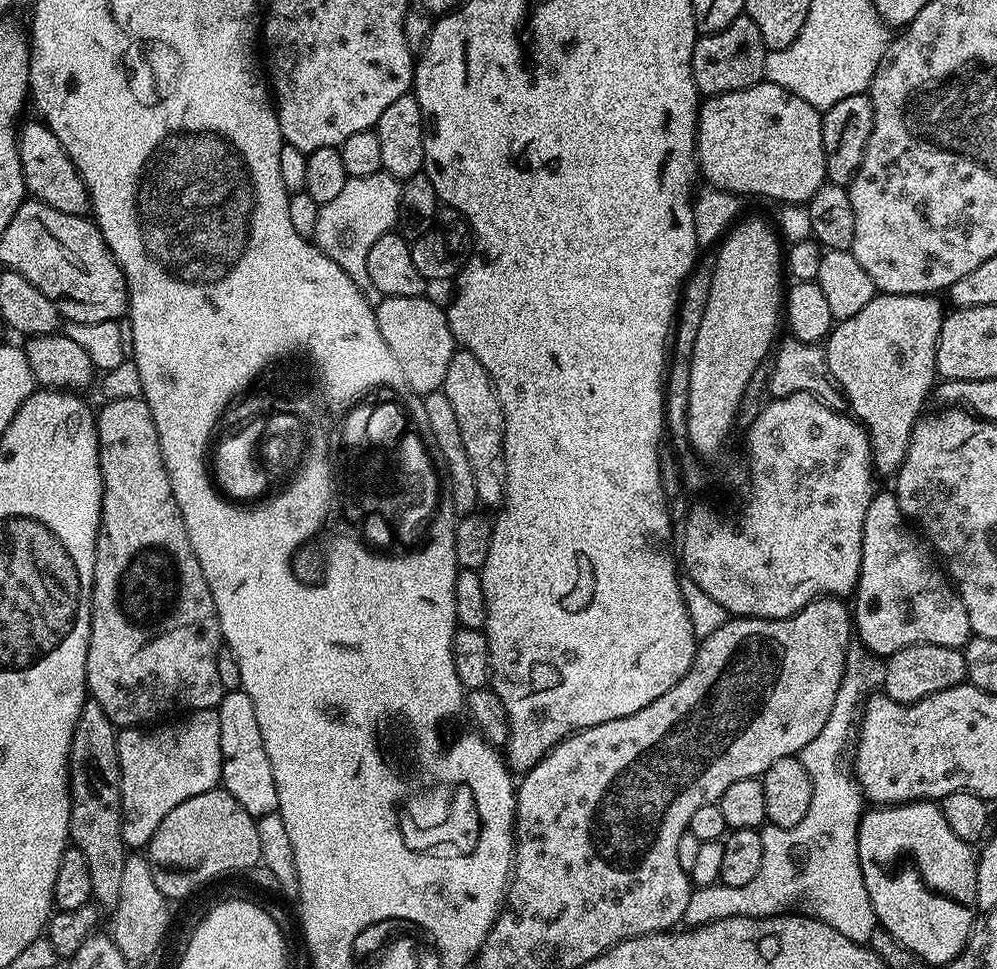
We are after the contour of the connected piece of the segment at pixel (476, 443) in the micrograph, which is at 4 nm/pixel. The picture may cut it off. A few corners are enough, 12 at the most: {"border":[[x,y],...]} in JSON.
{"border":[[474,354],[442,390],[458,417],[476,499],[504,498],[504,415]]}

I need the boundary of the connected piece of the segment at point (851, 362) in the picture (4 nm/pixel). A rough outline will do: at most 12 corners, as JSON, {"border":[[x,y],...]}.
{"border":[[873,296],[828,372],[895,477],[933,395],[946,308]]}

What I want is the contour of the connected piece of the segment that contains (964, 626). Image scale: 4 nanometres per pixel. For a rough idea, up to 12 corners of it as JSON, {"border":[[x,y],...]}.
{"border":[[877,491],[855,635],[874,655],[963,649],[966,606],[932,545]]}

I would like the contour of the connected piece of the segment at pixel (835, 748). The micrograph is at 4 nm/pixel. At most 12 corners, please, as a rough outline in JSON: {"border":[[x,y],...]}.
{"border":[[849,675],[799,752],[810,810],[765,823],[746,886],[693,887],[683,923],[805,904],[859,944],[877,930],[850,771],[864,676]]}

